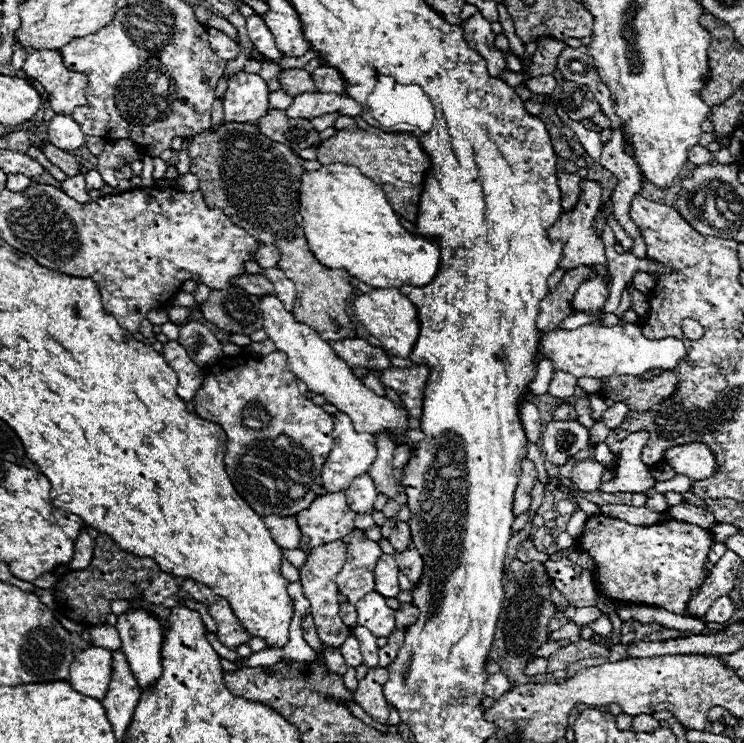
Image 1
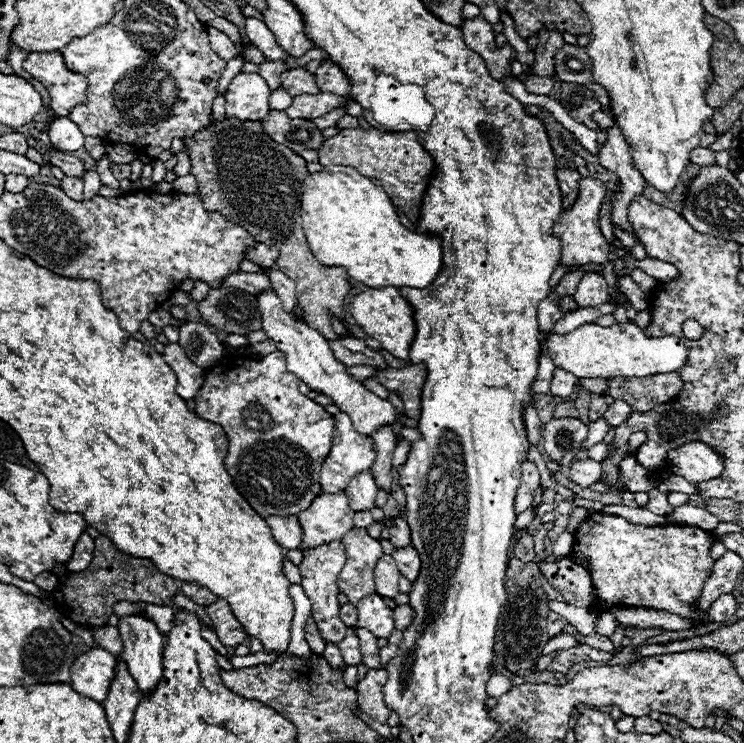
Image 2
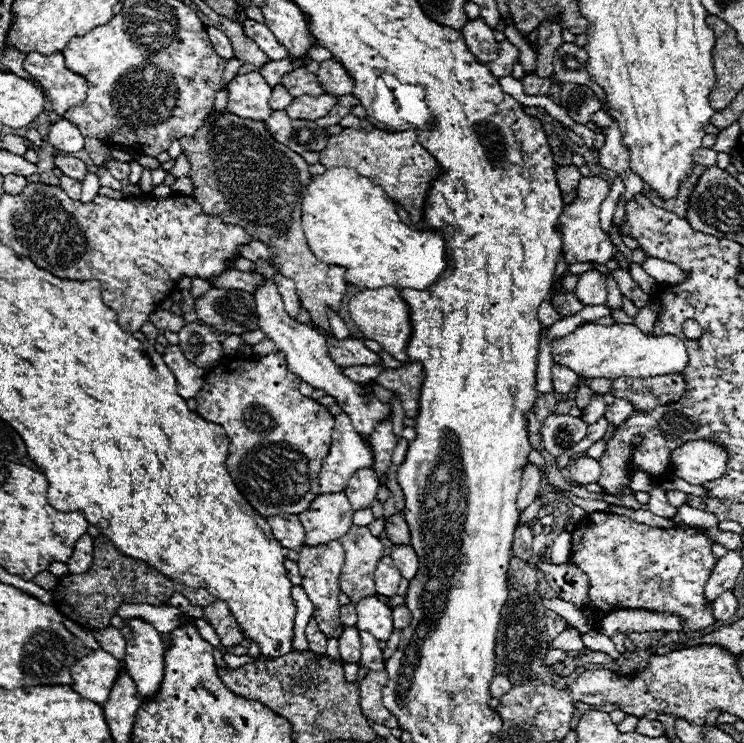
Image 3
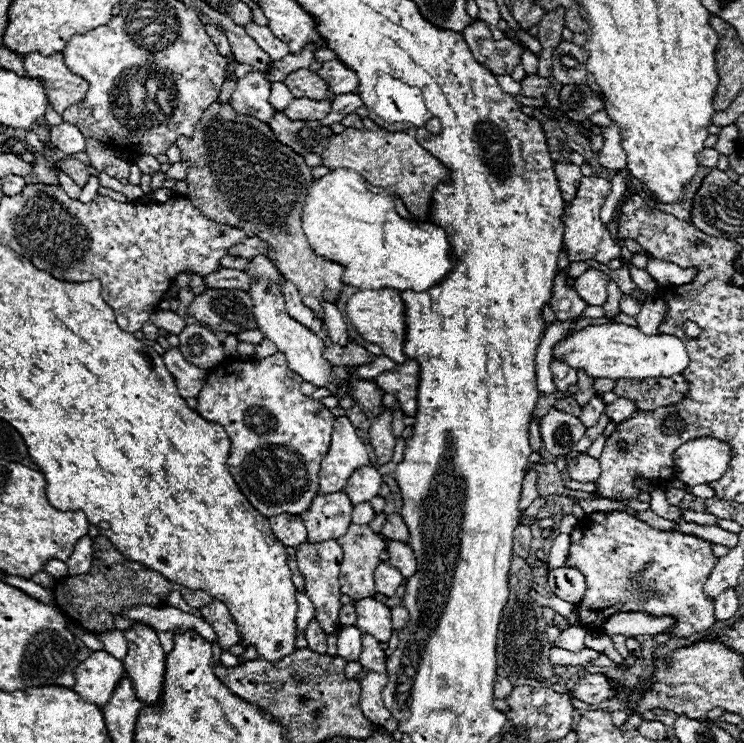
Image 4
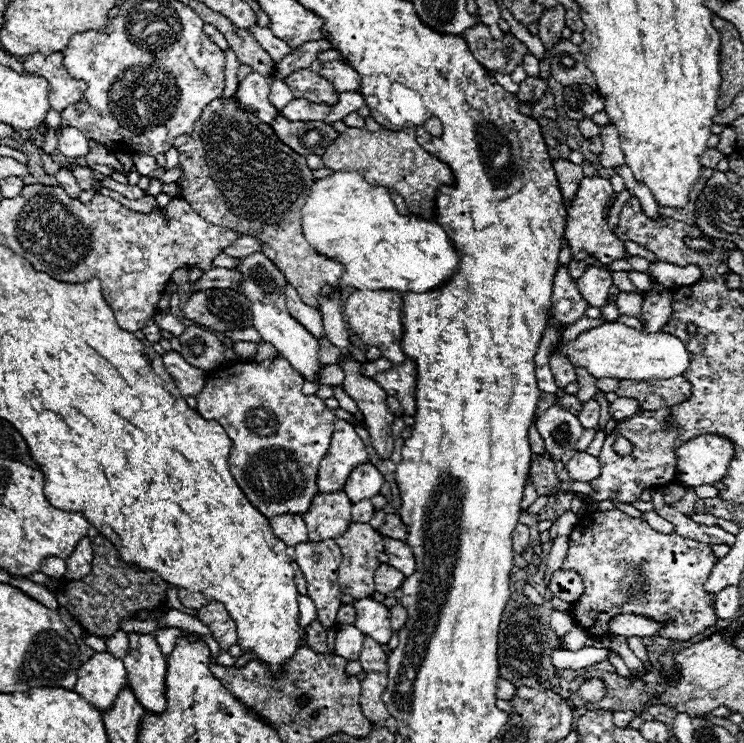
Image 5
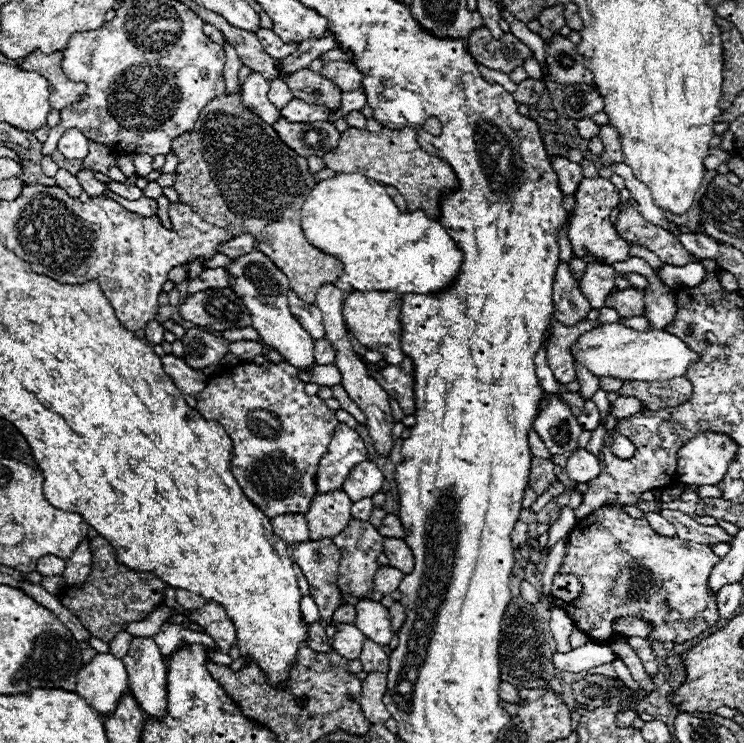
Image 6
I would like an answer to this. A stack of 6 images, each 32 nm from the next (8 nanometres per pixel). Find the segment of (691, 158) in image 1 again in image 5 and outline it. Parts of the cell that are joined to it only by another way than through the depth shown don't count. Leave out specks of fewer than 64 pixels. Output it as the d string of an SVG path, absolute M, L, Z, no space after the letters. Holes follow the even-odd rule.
M708 148L704 154L702 154L702 166L706 168L716 168L716 164L724 158L722 152L718 152L716 148Z

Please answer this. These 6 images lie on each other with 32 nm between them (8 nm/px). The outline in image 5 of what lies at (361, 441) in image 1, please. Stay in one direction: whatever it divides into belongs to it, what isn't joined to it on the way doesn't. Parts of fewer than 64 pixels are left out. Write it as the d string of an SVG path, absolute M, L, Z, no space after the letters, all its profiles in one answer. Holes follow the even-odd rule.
M336 420L328 456L322 458L318 470L318 490L322 494L344 488L350 472L368 462L368 452L354 426L346 420Z

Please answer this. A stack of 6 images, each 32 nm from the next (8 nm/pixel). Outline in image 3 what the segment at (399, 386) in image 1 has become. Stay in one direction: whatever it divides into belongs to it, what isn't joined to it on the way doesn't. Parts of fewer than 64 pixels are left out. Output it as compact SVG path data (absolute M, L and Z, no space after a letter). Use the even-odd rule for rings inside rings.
M408 362L408 366L402 368L386 368L376 378L380 386L394 392L402 400L408 418L418 416L422 380L424 380L424 366L418 362Z

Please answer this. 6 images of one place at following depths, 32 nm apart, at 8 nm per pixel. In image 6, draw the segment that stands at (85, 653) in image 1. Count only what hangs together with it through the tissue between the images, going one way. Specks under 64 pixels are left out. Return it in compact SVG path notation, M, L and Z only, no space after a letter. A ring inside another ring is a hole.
M96 654L78 670L76 692L100 714L114 710L122 692L128 690L128 674L120 658Z

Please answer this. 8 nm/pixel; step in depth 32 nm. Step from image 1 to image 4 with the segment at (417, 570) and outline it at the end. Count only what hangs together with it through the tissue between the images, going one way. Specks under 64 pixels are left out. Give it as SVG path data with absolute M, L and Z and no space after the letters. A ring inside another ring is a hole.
M390 540L388 542L388 558L402 572L404 578L410 578L410 576L416 574L416 568L418 568L416 566L416 556L414 556L414 550L408 544Z

